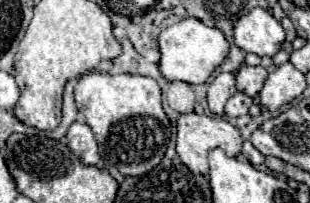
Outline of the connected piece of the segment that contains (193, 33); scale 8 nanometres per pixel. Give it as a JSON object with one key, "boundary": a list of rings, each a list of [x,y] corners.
{"boundary":[[[184,18],[178,24],[168,26],[158,36],[158,46],[162,52],[160,72],[168,80],[182,80],[188,84],[204,84],[212,72],[224,62],[230,52],[230,44],[218,28],[210,28],[196,18]]]}

